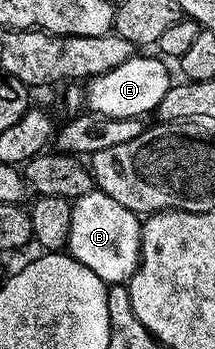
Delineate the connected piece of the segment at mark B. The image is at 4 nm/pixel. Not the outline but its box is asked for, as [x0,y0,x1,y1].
[67,190,142,285]

